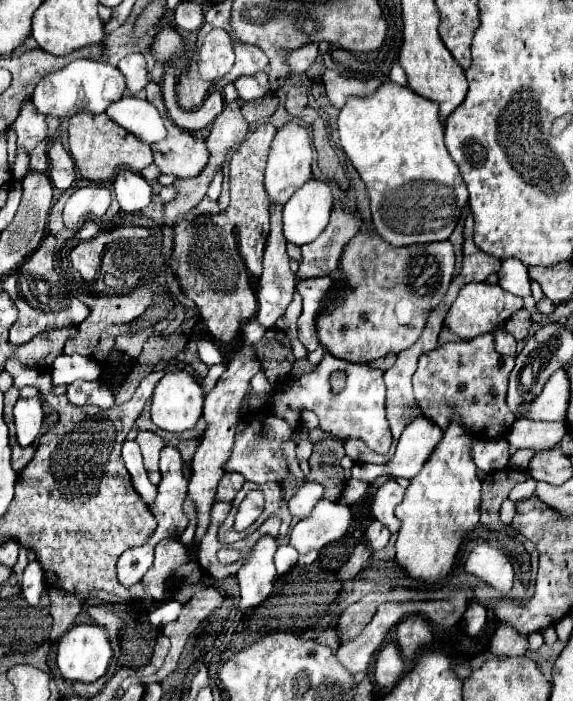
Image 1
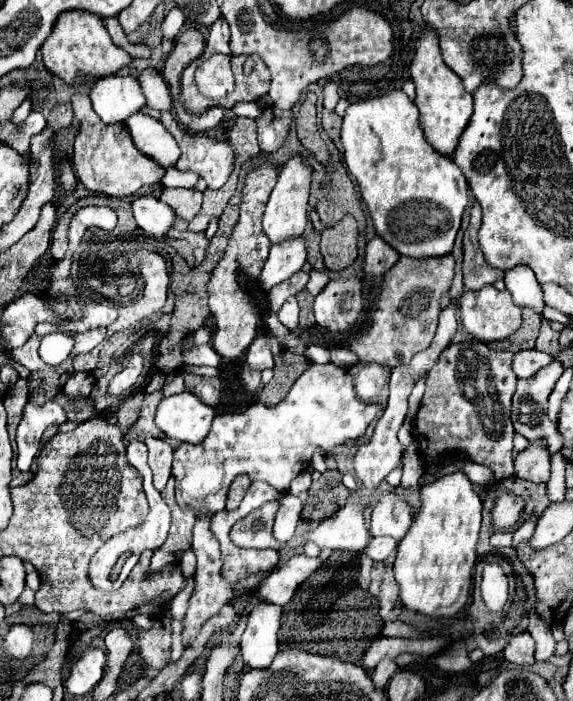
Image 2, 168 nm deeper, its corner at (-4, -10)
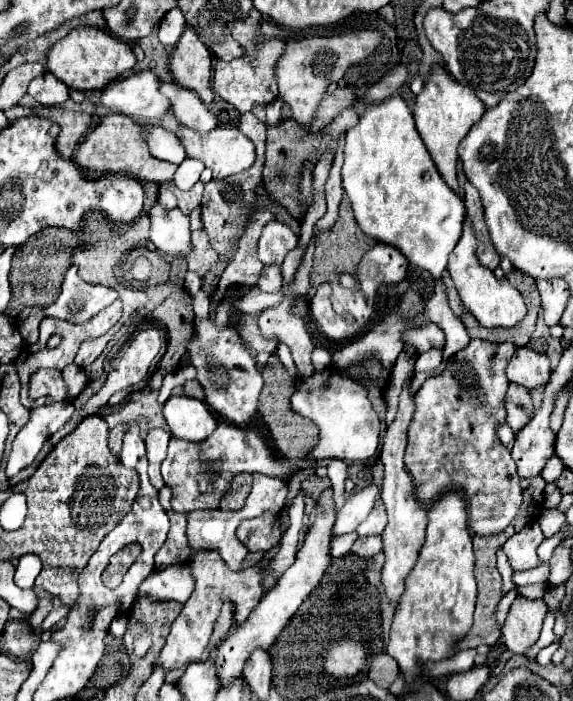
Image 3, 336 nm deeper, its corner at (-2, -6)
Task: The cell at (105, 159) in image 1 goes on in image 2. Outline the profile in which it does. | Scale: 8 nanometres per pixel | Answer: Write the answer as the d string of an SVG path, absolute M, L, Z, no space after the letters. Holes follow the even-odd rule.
M75 94L71 98L75 118L79 118L79 132L75 138L73 166L83 182L83 186L91 192L101 192L107 196L127 198L135 194L141 186L161 182L165 168L161 168L155 160L141 154L131 142L129 130L125 124L105 124L91 108L87 94Z

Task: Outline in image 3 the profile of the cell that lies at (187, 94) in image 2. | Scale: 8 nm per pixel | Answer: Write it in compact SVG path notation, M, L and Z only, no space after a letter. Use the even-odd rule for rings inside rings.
M255 10L251 12L251 16L247 20L231 22L229 30L231 30L233 38L245 50L245 56L235 58L231 62L215 60L215 68L213 68L213 90L221 98L225 98L229 104L233 104L241 114L251 112L255 106L267 106L277 98L275 64L277 64L277 58L283 54L285 42L277 38L261 40L259 24L261 24L261 14Z

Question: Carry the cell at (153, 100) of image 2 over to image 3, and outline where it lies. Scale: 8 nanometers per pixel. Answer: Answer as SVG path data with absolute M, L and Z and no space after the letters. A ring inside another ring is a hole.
M161 82L161 92L171 100L173 114L183 126L199 132L207 132L217 126L217 116L203 104L203 100L193 90L187 90L179 84Z

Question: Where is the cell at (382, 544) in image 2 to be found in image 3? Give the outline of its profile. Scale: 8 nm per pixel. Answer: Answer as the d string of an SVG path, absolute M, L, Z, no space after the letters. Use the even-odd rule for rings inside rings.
M365 536L365 538L357 538L351 552L361 556L361 558L373 558L375 554L379 554L383 548L381 544L381 536Z

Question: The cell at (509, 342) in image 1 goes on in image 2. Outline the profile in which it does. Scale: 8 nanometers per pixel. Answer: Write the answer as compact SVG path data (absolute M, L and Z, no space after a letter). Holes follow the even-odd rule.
M521 350L513 356L513 372L517 378L529 378L535 372L539 372L543 366L547 366L551 360L549 354L537 352L537 350Z

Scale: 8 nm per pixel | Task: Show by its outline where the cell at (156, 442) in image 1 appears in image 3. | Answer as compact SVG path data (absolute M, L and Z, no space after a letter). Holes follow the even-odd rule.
M153 428L147 438L145 438L145 444L147 444L147 458L149 458L149 478L151 478L151 484L161 490L165 484L163 484L163 478L161 478L161 462L165 460L165 454L167 454L167 444L171 440L171 432L163 430L163 428Z

